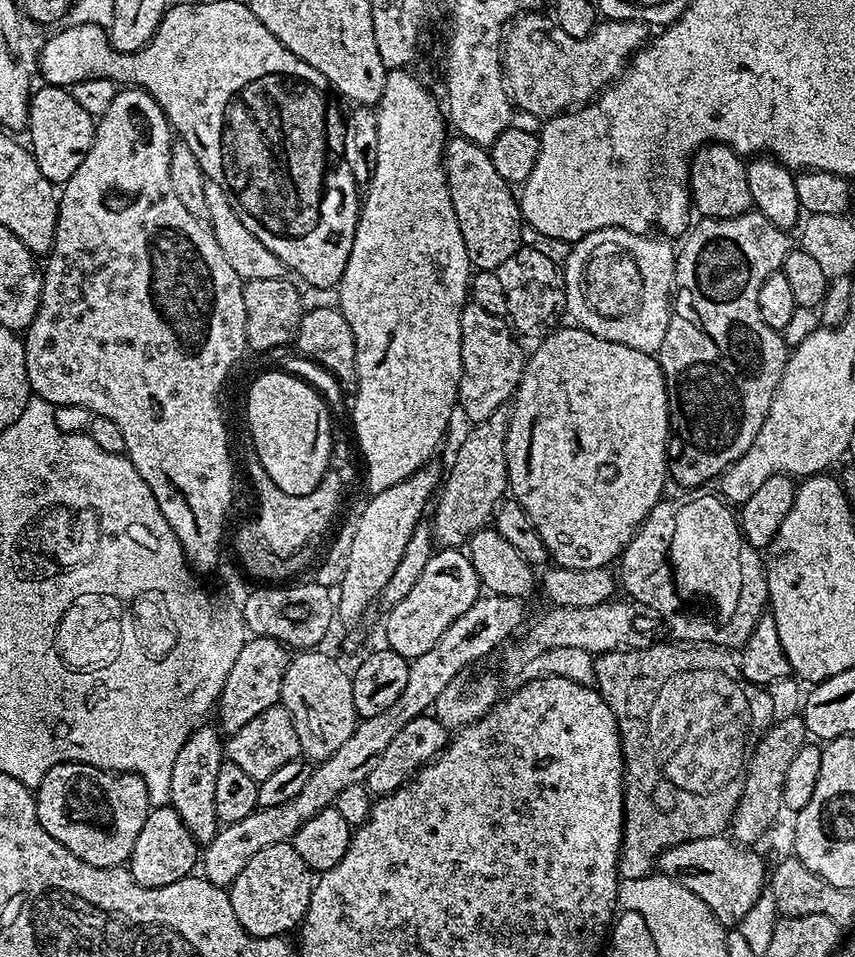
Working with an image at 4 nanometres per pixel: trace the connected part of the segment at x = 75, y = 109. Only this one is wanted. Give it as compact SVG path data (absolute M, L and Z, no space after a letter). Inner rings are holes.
M40 86L31 93L28 101L27 143L32 157L38 162L38 170L57 186L63 186L68 179L82 166L86 154L96 137L97 121L78 102L74 102L68 88Z

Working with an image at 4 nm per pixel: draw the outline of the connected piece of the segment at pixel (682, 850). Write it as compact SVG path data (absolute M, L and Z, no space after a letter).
M727 835L707 836L667 848L660 855L658 868L663 875L686 886L690 894L702 898L702 902L706 902L708 909L716 915L719 924L739 926L754 902L765 895L766 881L770 876L769 865L764 865L763 858L752 851L756 850L737 844Z

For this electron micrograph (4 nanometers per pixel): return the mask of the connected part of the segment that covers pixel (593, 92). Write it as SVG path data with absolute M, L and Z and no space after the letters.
M543 11L522 12L507 25L502 40L504 83L515 107L541 118L558 116L600 95L633 56L649 43L650 28L640 20L597 23L586 37L571 37Z

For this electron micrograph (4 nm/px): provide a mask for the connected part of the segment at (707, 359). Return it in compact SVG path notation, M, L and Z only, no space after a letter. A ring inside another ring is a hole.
M758 211L743 212L740 216L735 216L734 218L726 218L725 220L710 220L707 218L700 218L689 227L686 235L683 237L684 245L679 245L677 254L676 254L676 282L674 285L674 295L672 298L672 317L670 318L670 326L666 330L666 342L662 342L658 353L658 359L660 361L660 369L664 374L664 380L668 383L668 410L670 413L670 428L674 433L675 439L676 436L680 441L669 443L668 445L668 455L671 457L670 460L670 476L673 481L677 480L682 487L688 488L688 490L695 490L701 488L704 485L707 485L709 482L715 481L717 477L721 475L725 470L732 465L735 460L742 458L742 454L746 454L746 450L750 450L750 446L754 442L754 438L758 438L758 430L762 430L762 422L766 422L766 414L770 414L770 402L774 402L774 394L778 390L778 386L782 382L782 374L784 373L784 368L788 364L788 358L790 355L790 348L785 344L784 337L781 333L774 331L770 326L766 326L766 322L762 322L762 313L758 311L758 290L762 290L762 282L766 282L766 278L770 278L774 273L781 271L784 267L784 259L786 254L791 252L794 247L794 240L792 240L787 231L778 226L774 226L774 222L770 222L770 218L766 218Z

